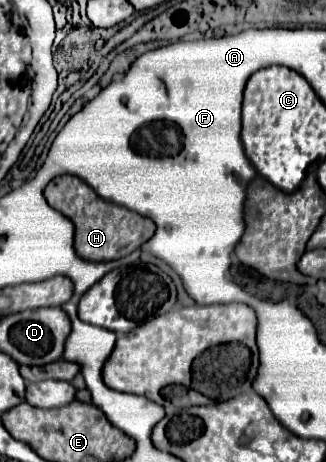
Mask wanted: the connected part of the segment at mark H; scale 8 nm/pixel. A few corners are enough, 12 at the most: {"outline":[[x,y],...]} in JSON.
{"outline":[[76,176],[44,190],[72,220],[84,260],[118,260],[148,242],[150,218],[102,200]]}

